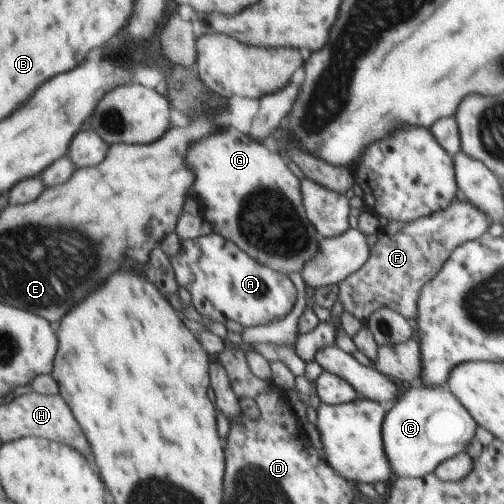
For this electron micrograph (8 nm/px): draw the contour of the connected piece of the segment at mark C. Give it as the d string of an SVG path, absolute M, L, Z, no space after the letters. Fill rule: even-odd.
M406 386L405 392L398 396L393 406L387 412L387 422L383 424L383 446L387 446L387 462L391 464L391 472L398 478L421 478L430 474L435 468L449 458L464 452L472 438L478 424L471 418L467 408L463 406L455 394L444 386Z

